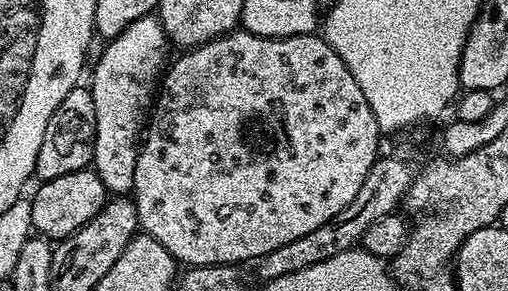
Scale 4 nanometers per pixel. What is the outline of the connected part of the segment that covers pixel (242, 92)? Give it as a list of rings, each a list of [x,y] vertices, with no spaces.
[[[230,31],[223,37],[214,37],[206,45],[198,45],[180,54],[177,62],[168,66],[163,80],[159,85],[159,92],[155,97],[155,104],[147,118],[147,128],[143,133],[143,140],[137,150],[135,163],[135,183],[131,200],[137,207],[137,223],[144,232],[150,233],[182,266],[194,265],[235,265],[241,261],[256,262],[257,258],[267,255],[267,251],[275,251],[275,247],[283,247],[303,235],[311,235],[315,227],[323,227],[355,195],[359,195],[359,187],[363,187],[363,179],[367,179],[369,169],[379,156],[377,137],[379,130],[377,120],[359,91],[359,83],[355,83],[355,75],[339,59],[339,55],[324,36],[308,33],[298,37],[260,37],[244,31]]]

